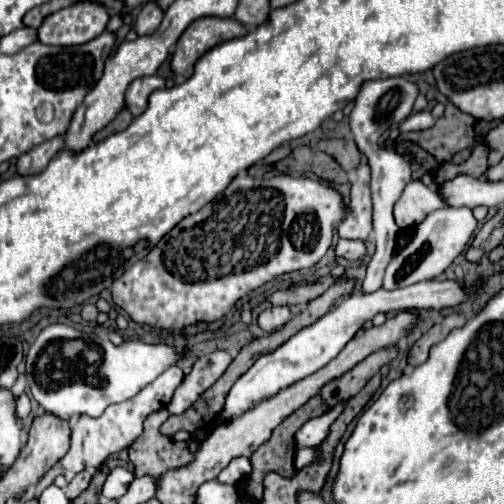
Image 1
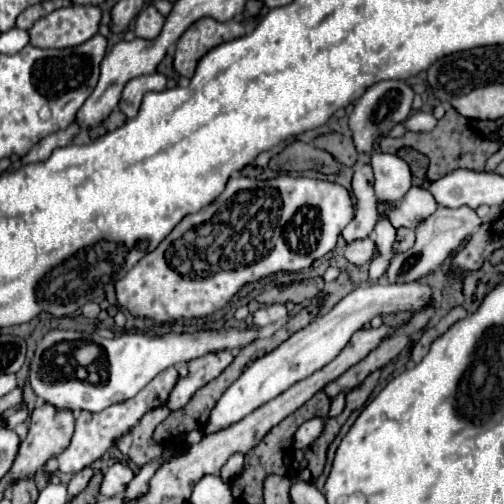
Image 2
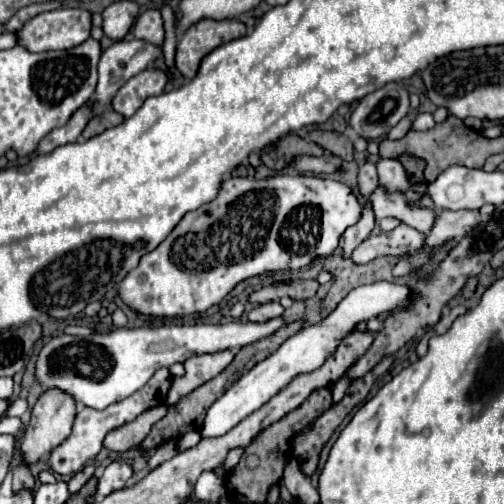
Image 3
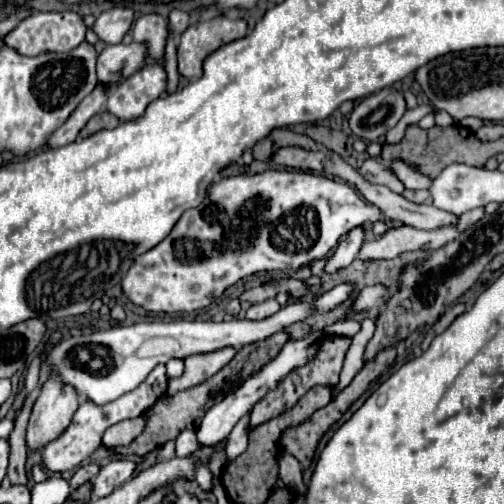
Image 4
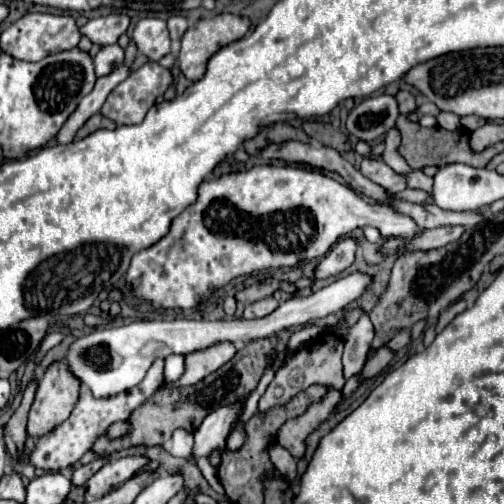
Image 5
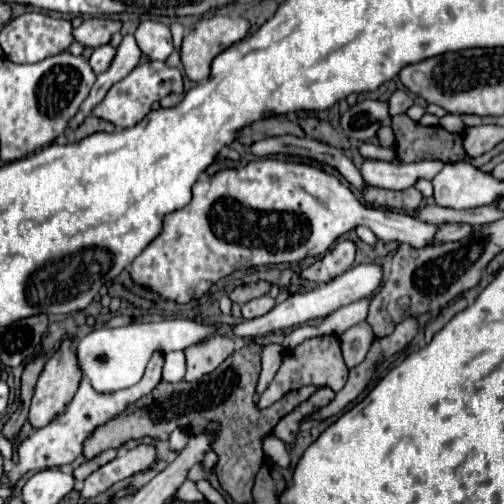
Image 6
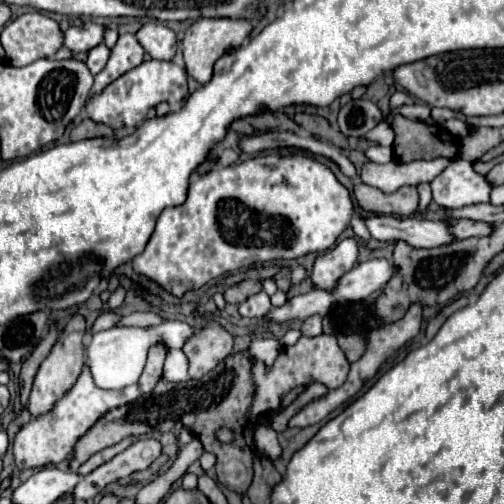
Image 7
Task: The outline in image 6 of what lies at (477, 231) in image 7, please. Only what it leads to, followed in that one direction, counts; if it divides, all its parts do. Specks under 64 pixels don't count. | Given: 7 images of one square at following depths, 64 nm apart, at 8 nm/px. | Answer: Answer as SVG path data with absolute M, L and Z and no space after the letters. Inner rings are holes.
M460 222L460 224L442 224L440 230L438 230L438 234L436 234L434 244L444 244L444 242L462 240L462 238L470 236L472 230L474 230L474 228L472 228L470 224L464 224L464 222Z

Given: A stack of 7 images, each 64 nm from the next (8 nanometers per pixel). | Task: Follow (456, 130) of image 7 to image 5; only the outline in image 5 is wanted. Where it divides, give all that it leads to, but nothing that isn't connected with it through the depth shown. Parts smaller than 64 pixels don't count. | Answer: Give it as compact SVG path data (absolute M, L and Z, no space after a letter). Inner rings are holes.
M440 112L438 124L440 124L442 128L446 128L446 130L460 130L460 128L462 128L462 126L460 126L460 118L458 118L456 114L452 114L452 112Z

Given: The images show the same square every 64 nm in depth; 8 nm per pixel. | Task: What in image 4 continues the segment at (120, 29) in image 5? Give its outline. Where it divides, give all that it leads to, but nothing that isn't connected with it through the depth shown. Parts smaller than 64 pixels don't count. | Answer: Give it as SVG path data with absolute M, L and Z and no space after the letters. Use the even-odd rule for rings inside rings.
M110 8L108 12L102 12L92 30L96 32L96 36L106 42L106 44L118 44L122 42L124 34L130 30L132 26L132 18L134 18L134 12L128 10L128 8Z

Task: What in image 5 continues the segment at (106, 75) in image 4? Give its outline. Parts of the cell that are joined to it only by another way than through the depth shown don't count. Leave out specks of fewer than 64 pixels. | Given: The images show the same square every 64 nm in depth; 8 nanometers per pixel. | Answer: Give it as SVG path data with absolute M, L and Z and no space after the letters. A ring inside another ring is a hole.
M110 44L110 46L102 46L100 52L94 56L94 68L96 68L96 76L106 76L116 64L120 64L124 56L124 50L118 44Z

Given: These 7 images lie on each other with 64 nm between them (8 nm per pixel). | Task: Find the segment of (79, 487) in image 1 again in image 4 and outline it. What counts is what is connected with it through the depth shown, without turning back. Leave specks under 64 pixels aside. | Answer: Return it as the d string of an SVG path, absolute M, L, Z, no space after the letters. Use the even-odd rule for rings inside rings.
M86 464L86 466L80 466L80 468L74 472L74 476L70 478L70 488L76 490L80 484L90 482L90 480L98 474L98 470L100 470L98 464Z

